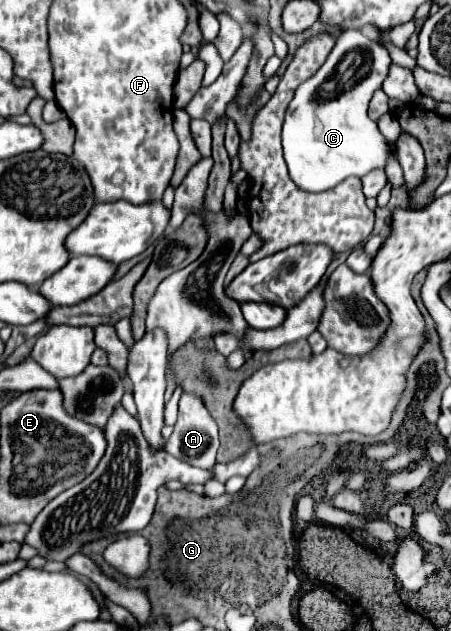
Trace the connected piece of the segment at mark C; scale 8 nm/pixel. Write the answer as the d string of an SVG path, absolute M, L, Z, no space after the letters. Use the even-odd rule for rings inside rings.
M349 29L339 35L333 51L325 59L325 63L317 69L317 73L297 87L295 97L291 99L285 113L281 139L283 139L283 153L285 153L285 163L289 167L289 175L299 189L321 193L339 185L347 177L361 177L367 175L373 167L381 167L381 169L385 167L387 155L395 151L395 145L391 145L379 133L375 121L369 119L367 105L373 93L381 89L385 77L389 75L389 65L391 65L391 57L383 45L365 37L359 29Z

